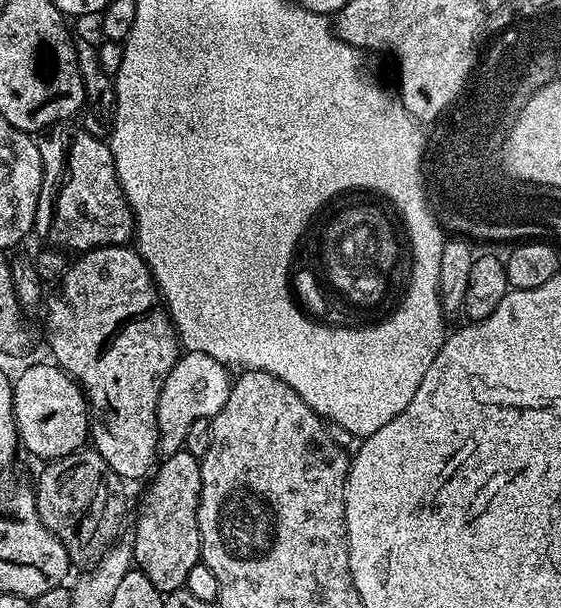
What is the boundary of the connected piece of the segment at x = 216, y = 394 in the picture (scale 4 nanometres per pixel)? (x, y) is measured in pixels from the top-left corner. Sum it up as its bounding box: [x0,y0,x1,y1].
[158,351,233,457]

